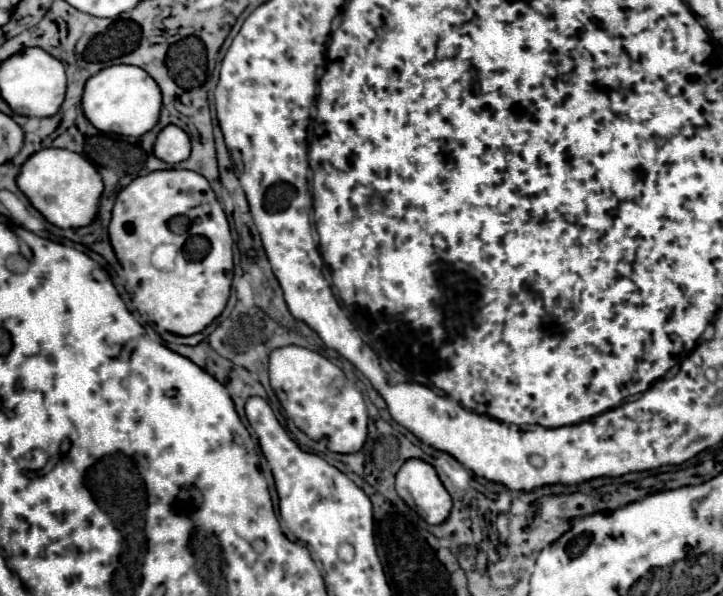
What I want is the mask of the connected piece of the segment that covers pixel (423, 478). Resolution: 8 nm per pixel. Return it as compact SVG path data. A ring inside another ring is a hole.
M408 459L400 467L396 491L430 525L442 523L452 509L452 499L436 469L422 459Z

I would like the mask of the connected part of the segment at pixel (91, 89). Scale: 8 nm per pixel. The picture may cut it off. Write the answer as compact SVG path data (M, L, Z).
M112 65L86 81L82 93L82 111L86 119L102 133L140 137L150 131L158 121L162 95L150 75L134 65Z

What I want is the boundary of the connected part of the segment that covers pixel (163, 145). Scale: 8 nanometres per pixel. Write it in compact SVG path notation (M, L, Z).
M166 125L154 143L154 155L170 165L180 163L190 157L190 139L186 131L174 125Z

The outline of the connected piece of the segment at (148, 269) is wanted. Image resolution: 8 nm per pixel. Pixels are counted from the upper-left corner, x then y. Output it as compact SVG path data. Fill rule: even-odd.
M168 169L136 177L116 195L108 235L122 267L124 259L140 261L132 263L130 291L140 309L162 329L176 335L194 335L224 311L234 269L234 241L228 219L210 183L200 173ZM192 237L204 239L204 261L176 263L176 269L170 273L158 271L150 265L150 255L158 245L174 243L184 249Z

